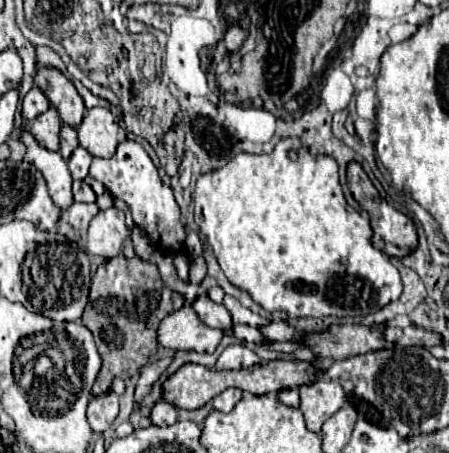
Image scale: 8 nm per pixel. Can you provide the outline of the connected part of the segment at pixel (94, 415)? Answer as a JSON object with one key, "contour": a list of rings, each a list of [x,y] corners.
{"contour":[[[106,392],[100,396],[94,396],[88,404],[88,422],[94,432],[102,434],[110,428],[110,424],[118,416],[118,396],[114,392]]]}

